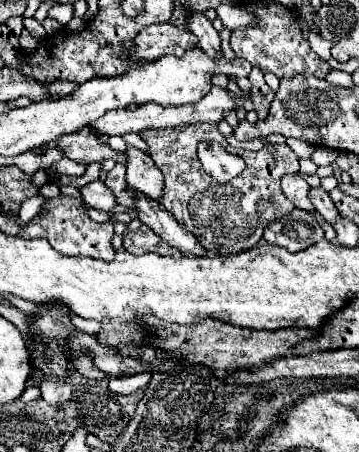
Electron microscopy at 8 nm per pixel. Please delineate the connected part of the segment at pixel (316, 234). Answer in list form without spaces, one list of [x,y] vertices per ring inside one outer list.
[[[293,209],[289,215],[277,219],[275,223],[269,223],[265,227],[263,239],[271,245],[279,245],[291,253],[297,253],[321,241],[323,235],[325,233],[313,213]]]

